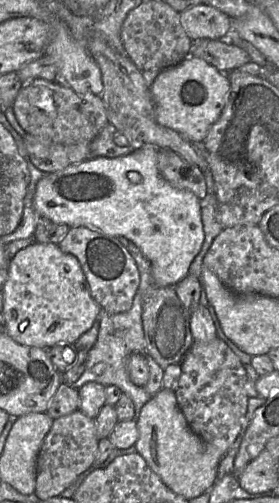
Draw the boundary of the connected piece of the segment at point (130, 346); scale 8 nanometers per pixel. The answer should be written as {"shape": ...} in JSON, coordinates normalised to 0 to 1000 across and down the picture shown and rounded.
{"shape":[[[491,577],[470,612],[441,622],[391,624],[362,614],[348,678],[315,698],[308,728],[290,750],[254,767],[283,773],[305,761],[348,759],[373,767],[412,765],[455,783],[480,801],[477,835],[491,841],[509,809],[545,791],[516,769],[484,765],[452,734],[452,714],[473,702],[523,704],[523,678],[509,642],[509,592]]]}

